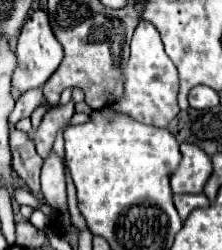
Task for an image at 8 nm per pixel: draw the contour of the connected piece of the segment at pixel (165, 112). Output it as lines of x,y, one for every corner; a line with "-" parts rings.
141,21
134,31
133,40
131,40
131,56
123,68
123,78
125,78
123,100
112,105
116,112
125,112
143,124
161,126
161,128
165,128
179,114
177,68
171,62
171,58
165,54
160,34
150,22

